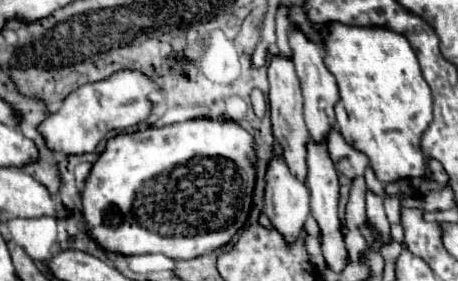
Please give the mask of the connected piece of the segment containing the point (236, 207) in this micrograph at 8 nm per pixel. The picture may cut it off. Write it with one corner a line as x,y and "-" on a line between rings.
197,118
197,120
187,120
181,124
171,124
171,126
163,126
163,128
145,128
133,134
117,134
115,138
111,138
105,146
105,150
101,152
101,156
95,160
87,180
85,180
85,188
81,194
81,214
85,218
87,224
87,232
91,234
91,238
107,252
119,252
123,256
133,256
133,254
163,254
167,258
173,260
189,260
189,258
197,258
209,250
215,250
223,244
227,244
233,234
243,226
243,222
247,220
249,208
251,208
251,192
253,192
253,184
255,184
255,142
249,136
247,130
243,130
241,126
237,126
235,122
229,120
207,120
207,118

